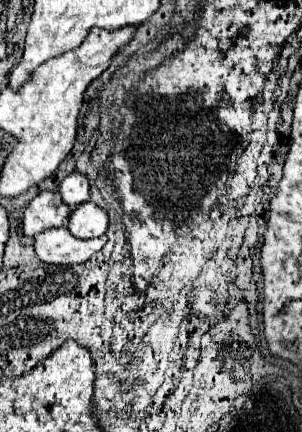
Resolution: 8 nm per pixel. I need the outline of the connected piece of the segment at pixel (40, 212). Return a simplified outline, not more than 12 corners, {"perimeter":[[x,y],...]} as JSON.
{"perimeter":[[56,190],[24,210],[24,234],[66,226],[72,208]]}

